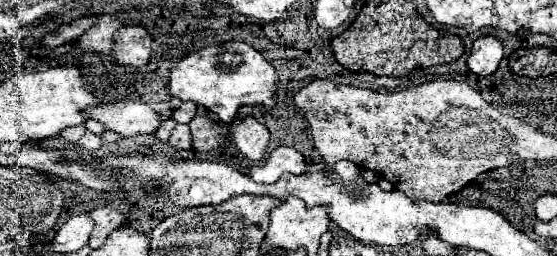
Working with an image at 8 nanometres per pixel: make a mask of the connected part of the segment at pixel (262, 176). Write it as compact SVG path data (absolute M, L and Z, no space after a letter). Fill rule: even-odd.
M275 148L259 166L247 168L247 176L255 182L273 184L281 174L301 174L305 170L305 160L295 148Z

